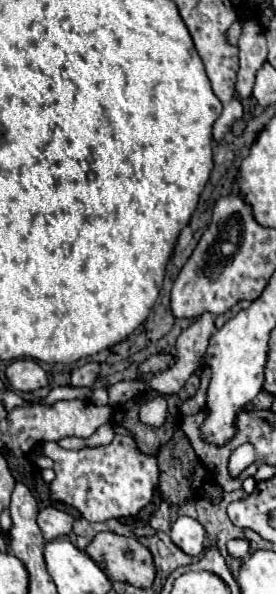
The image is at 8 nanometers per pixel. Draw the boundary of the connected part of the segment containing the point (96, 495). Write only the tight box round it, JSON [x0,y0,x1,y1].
[37,435,159,522]

